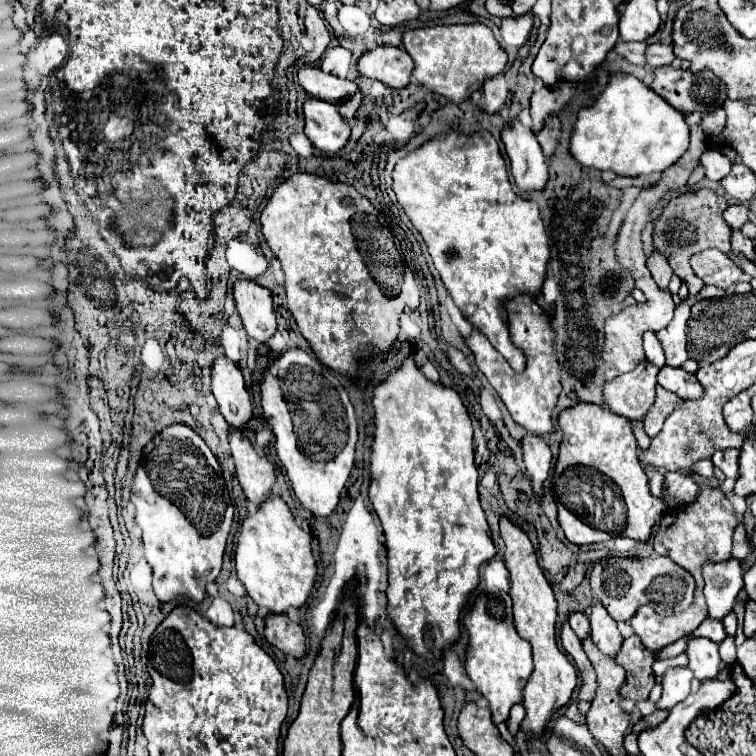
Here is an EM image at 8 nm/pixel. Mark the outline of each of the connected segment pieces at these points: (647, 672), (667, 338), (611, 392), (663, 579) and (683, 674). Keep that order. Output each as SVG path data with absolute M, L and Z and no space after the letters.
M631 635L629 639L623 641L621 649L615 655L615 661L627 673L625 683L621 685L621 697L633 699L633 701L649 699L649 693L655 685L655 675L651 669L655 659L653 659L653 653L641 647L641 639L637 639L637 635Z
M709 287L699 291L699 295L687 295L687 299L683 299L675 307L673 321L665 329L656 333L659 341L662 342L667 365L673 366L674 362L674 367L680 367L688 359L685 327L687 327L691 307L701 299L713 299L713 295L709 295Z
M641 363L635 371L623 373L603 387L605 405L627 419L641 419L653 405L657 383L657 367L651 363Z
M607 557L595 563L591 571L591 589L593 595L605 605L609 615L615 621L629 621L637 607L649 605L661 615L673 615L685 611L693 603L693 577L677 567L667 557L647 557L647 559L625 559L625 557Z
M687 665L667 669L665 675L661 677L663 695L657 703L657 709L673 709L679 701L683 701L689 695L691 679L693 679L693 671Z

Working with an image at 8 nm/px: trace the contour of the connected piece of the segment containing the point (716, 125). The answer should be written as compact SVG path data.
M721 107L717 109L717 115L715 113L709 113L709 115L703 115L703 119L701 119L701 129L705 131L707 137L719 135L723 127L725 127L725 115L723 115L723 109Z

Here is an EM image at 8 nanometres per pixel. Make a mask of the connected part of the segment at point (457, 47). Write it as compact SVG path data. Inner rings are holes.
M483 23L469 25L435 25L403 33L403 47L413 57L413 77L419 85L447 97L453 103L465 101L479 89L485 77L501 73L507 65L507 53L495 41L493 31Z

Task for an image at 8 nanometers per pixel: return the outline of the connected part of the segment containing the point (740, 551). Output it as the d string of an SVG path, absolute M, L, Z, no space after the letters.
M737 525L735 535L733 535L733 557L743 559L747 555L749 555L749 545L745 541L745 529L743 529L743 525Z

